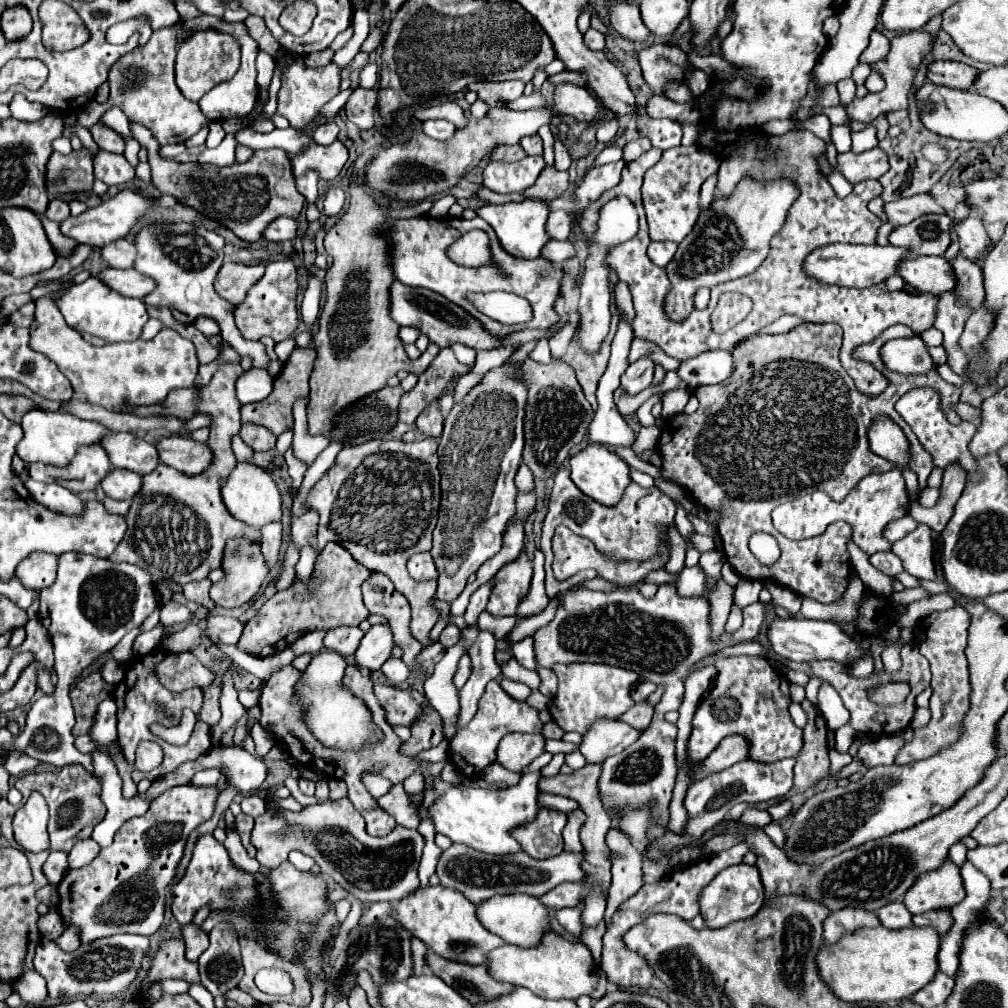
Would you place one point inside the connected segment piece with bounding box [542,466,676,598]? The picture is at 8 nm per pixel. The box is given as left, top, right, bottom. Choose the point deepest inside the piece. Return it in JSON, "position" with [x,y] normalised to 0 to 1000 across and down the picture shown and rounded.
{"position":[625,527]}

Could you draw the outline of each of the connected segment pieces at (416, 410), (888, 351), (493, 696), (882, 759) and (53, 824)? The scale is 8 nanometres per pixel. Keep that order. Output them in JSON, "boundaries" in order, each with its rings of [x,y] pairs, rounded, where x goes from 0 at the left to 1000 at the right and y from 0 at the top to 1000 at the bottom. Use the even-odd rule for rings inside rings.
{"boundaries":[[[[448,345],[437,347],[437,351],[431,355],[431,359],[425,363],[423,369],[415,373],[413,383],[407,389],[401,389],[397,405],[395,405],[395,415],[397,419],[411,421],[415,411],[433,395],[438,393],[440,383],[450,375],[466,369],[466,365],[458,363]]],[[[913,331],[879,339],[873,347],[873,355],[883,367],[893,371],[919,371],[927,365],[921,343]]],[[[486,675],[486,679],[482,681],[482,687],[476,694],[474,706],[468,712],[468,716],[462,722],[456,722],[450,730],[450,734],[446,736],[446,748],[448,748],[448,756],[458,762],[460,754],[468,760],[472,760],[476,766],[488,758],[492,754],[492,740],[498,734],[498,730],[506,728],[506,726],[536,726],[538,724],[538,716],[534,712],[534,704],[530,704],[528,700],[524,700],[522,696],[514,696],[510,692],[506,692],[492,675]]],[[[887,728],[887,730],[875,730],[869,736],[861,736],[853,740],[851,752],[859,758],[859,762],[873,760],[873,758],[887,758],[889,748],[895,744],[897,734]]],[[[63,760],[62,764],[56,764],[54,768],[52,766],[32,766],[32,768],[20,770],[14,780],[22,786],[24,794],[36,784],[46,792],[50,800],[50,817],[48,817],[50,843],[46,845],[69,843],[63,839],[69,837],[85,819],[97,817],[105,808],[103,796],[99,792],[99,774],[87,768],[81,760]]]]}

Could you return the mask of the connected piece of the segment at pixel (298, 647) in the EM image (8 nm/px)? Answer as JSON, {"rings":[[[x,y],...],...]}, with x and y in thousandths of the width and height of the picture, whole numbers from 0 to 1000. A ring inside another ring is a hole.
{"rings":[[[312,625],[312,627],[306,627],[302,631],[298,631],[290,641],[288,645],[298,651],[298,649],[315,649],[319,645],[319,635],[321,635],[321,629],[323,625]]]}

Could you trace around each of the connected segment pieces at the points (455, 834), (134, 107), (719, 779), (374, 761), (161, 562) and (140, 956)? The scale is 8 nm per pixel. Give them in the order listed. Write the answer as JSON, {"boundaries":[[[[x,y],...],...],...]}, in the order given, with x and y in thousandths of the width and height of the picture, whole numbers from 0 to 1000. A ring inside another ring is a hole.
{"boundaries":[[[[534,766],[518,770],[512,780],[506,780],[496,786],[486,786],[478,782],[470,782],[466,778],[446,778],[435,774],[431,784],[421,784],[415,790],[407,790],[407,794],[415,800],[419,812],[429,812],[433,825],[444,829],[448,835],[462,837],[474,845],[482,847],[512,847],[518,845],[516,837],[510,833],[508,823],[516,817],[524,817],[530,813],[532,806],[536,806],[534,798]]],[[[177,24],[151,32],[149,42],[133,52],[121,56],[107,73],[109,97],[103,101],[103,107],[119,105],[127,119],[139,121],[149,127],[159,143],[177,143],[185,141],[198,127],[208,125],[208,119],[200,113],[196,101],[190,101],[181,95],[179,87],[173,81],[173,58],[177,50]]],[[[778,752],[774,756],[766,756],[766,758],[756,758],[756,756],[748,756],[748,754],[736,754],[716,766],[704,768],[698,774],[687,776],[679,794],[679,800],[683,804],[683,819],[681,825],[677,829],[665,827],[661,825],[659,831],[651,833],[649,837],[645,837],[645,841],[641,843],[641,847],[645,851],[655,851],[661,845],[665,845],[669,839],[673,837],[683,837],[692,833],[700,823],[704,823],[708,817],[712,817],[714,813],[718,813],[724,806],[724,802],[732,796],[740,798],[748,798],[748,796],[756,796],[756,794],[766,794],[766,792],[778,792],[782,788],[782,784],[786,782],[786,762],[788,762],[790,754],[788,752]]],[[[353,659],[345,660],[343,663],[343,673],[341,679],[349,683],[349,687],[359,692],[363,698],[367,698],[365,702],[369,704],[369,710],[373,714],[373,718],[379,722],[381,726],[381,734],[375,740],[367,740],[361,746],[339,746],[339,744],[329,744],[329,742],[321,742],[313,732],[310,732],[308,726],[304,726],[302,720],[302,702],[298,700],[292,693],[292,679],[298,675],[298,669],[292,661],[284,661],[278,667],[270,669],[262,679],[260,679],[260,692],[258,692],[258,702],[260,702],[260,712],[258,718],[270,726],[270,730],[288,746],[288,750],[308,762],[313,762],[321,768],[325,768],[327,772],[337,772],[345,778],[345,792],[351,798],[351,802],[361,810],[363,813],[363,825],[367,829],[383,829],[387,823],[391,823],[393,813],[375,800],[373,792],[363,784],[361,776],[359,776],[359,768],[373,768],[379,772],[385,772],[389,778],[401,776],[405,770],[409,770],[415,764],[415,756],[409,750],[401,750],[397,748],[397,738],[399,734],[393,730],[391,722],[383,716],[383,708],[381,702],[375,698],[375,692],[371,690],[371,677],[367,673],[367,667],[355,663]]],[[[236,361],[218,363],[212,371],[210,379],[200,385],[196,405],[202,411],[210,411],[212,421],[208,423],[206,440],[212,448],[210,462],[196,470],[185,472],[175,464],[159,460],[151,470],[143,472],[141,486],[133,494],[129,508],[125,512],[127,528],[119,538],[117,546],[109,552],[111,558],[129,558],[151,569],[151,573],[163,573],[177,579],[187,579],[192,575],[200,575],[208,565],[220,562],[224,536],[228,534],[244,534],[250,540],[258,540],[258,526],[232,516],[228,508],[224,508],[218,492],[218,484],[224,478],[224,472],[236,460],[228,437],[238,429],[238,399],[234,395],[234,377],[236,371],[244,369]],[[187,502],[190,508],[187,508]]],[[[119,927],[109,931],[99,931],[89,937],[81,937],[75,944],[62,944],[54,935],[44,933],[36,940],[34,962],[44,968],[48,976],[48,988],[55,991],[59,988],[79,989],[95,988],[107,992],[123,986],[127,978],[137,970],[141,952],[147,948],[149,931]]]]}

